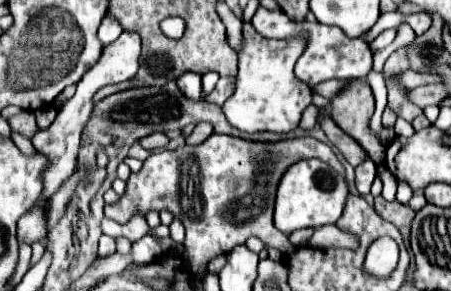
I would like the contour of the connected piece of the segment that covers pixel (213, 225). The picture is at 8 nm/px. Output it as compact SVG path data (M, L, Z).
M214 133L196 147L182 145L174 151L152 153L144 161L144 167L130 175L126 195L122 195L116 205L106 205L104 213L108 219L124 225L136 211L146 213L150 209L170 209L186 227L182 257L192 275L198 275L198 269L210 259L226 255L232 247L246 243L248 237L260 237L266 247L276 247L282 253L292 255L296 247L274 227L272 221L276 187L292 163L310 157L326 161L334 171L344 175L344 167L332 149L312 137L254 143Z

